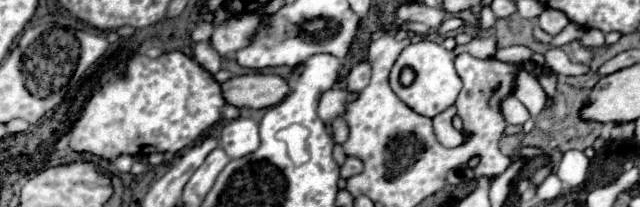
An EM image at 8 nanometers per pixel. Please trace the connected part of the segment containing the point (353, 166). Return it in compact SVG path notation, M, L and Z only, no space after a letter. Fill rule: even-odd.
M348 157L346 163L344 163L342 169L340 169L340 175L342 175L344 179L348 179L348 177L360 173L362 169L364 169L364 163L360 163L360 159L356 159L356 157Z

